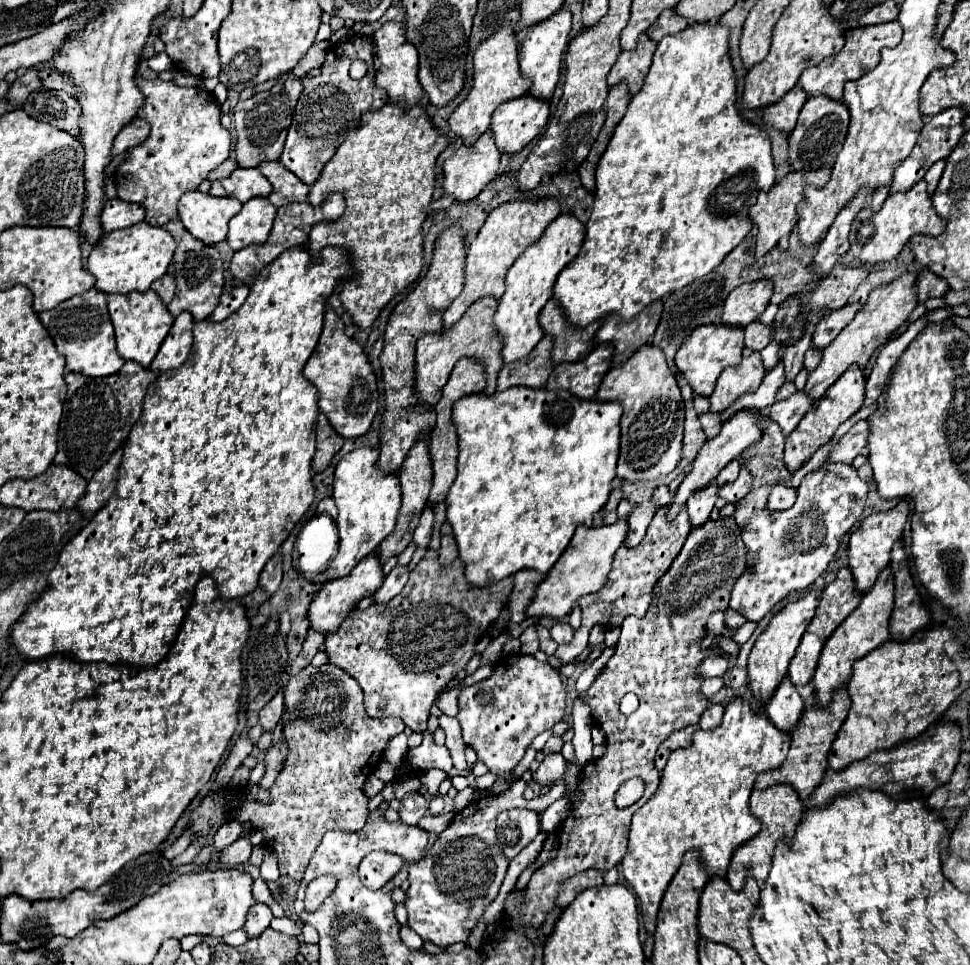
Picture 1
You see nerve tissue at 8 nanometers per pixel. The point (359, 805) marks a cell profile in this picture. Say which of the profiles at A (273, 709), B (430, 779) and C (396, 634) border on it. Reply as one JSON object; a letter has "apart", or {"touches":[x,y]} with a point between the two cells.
{"A":{"touches":[283,705]},"B":"apart","C":{"touches":[363,696]}}

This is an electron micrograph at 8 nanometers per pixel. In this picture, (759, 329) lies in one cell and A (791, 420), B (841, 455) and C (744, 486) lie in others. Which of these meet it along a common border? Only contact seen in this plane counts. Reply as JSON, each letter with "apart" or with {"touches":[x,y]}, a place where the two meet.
{"A":"apart","B":"apart","C":"apart"}

